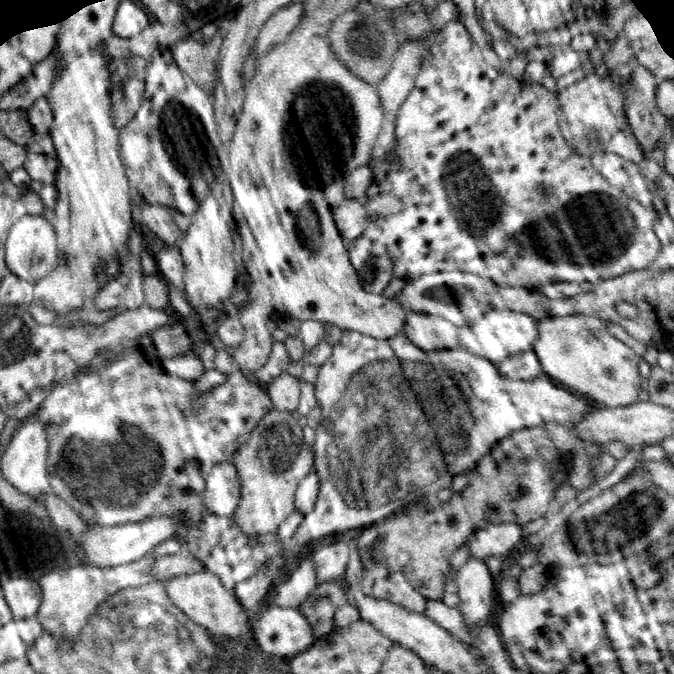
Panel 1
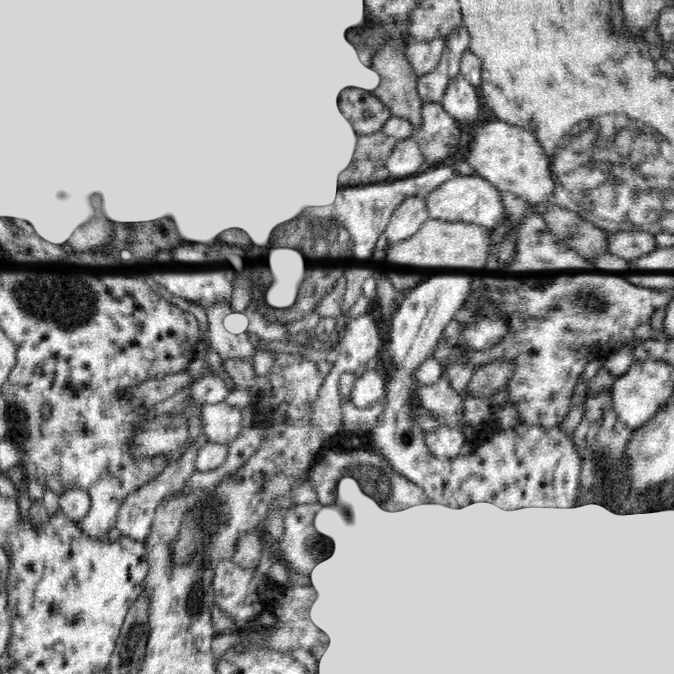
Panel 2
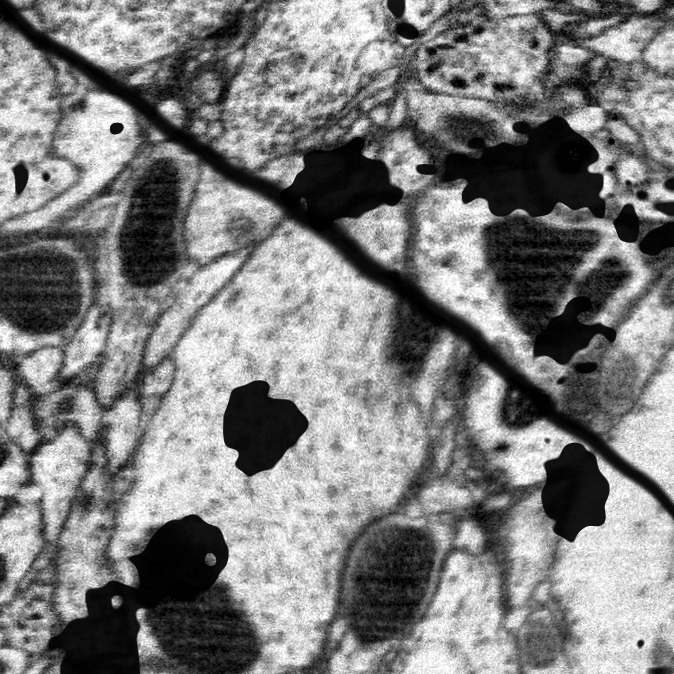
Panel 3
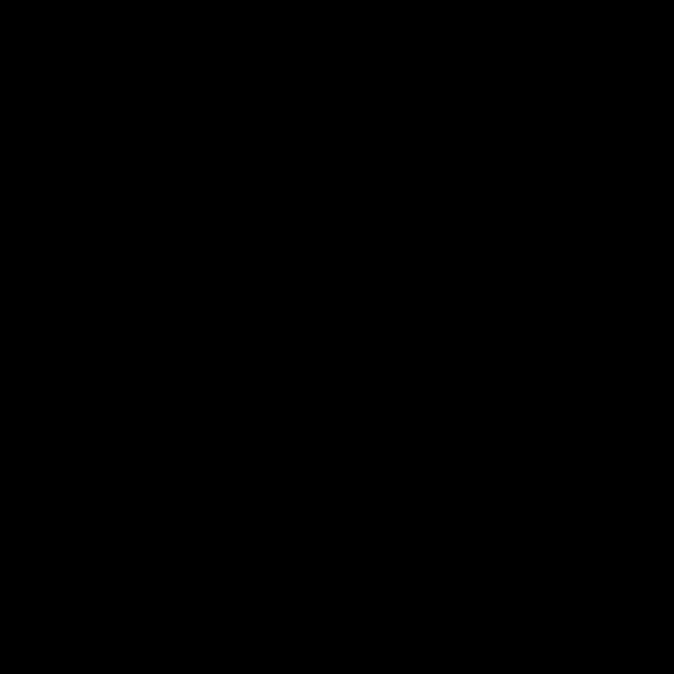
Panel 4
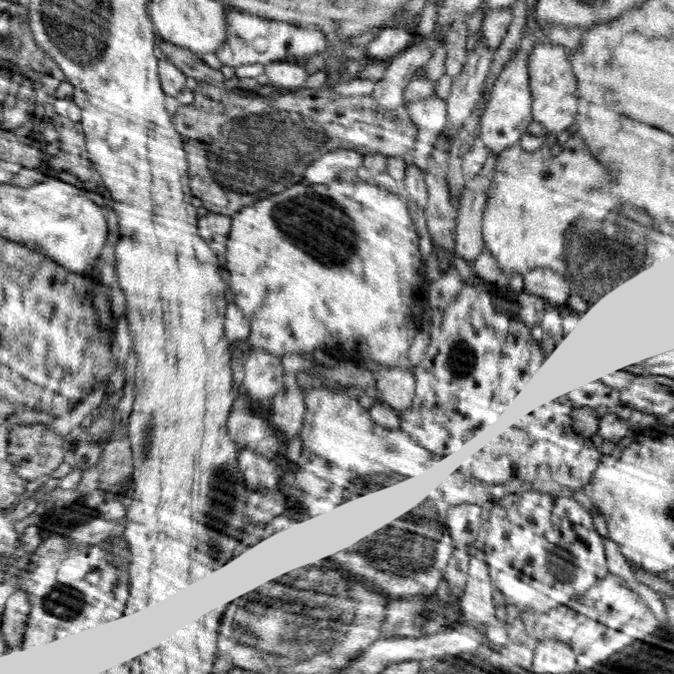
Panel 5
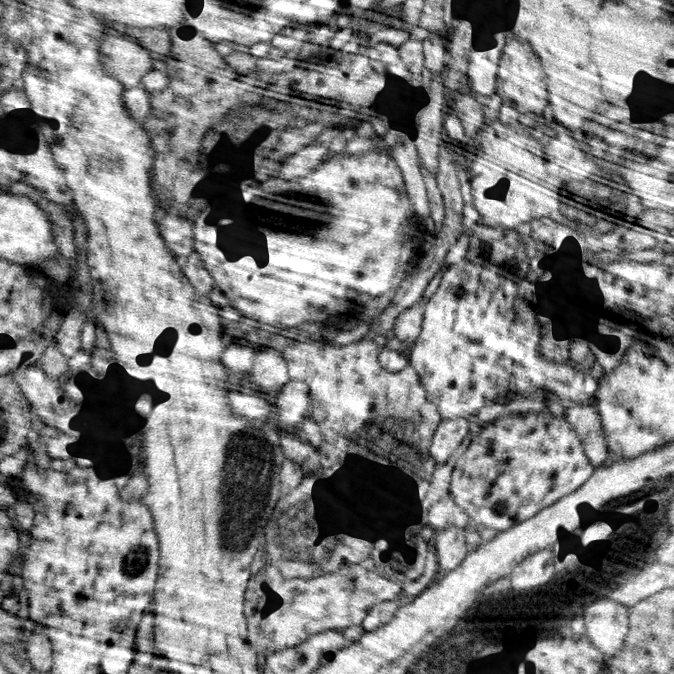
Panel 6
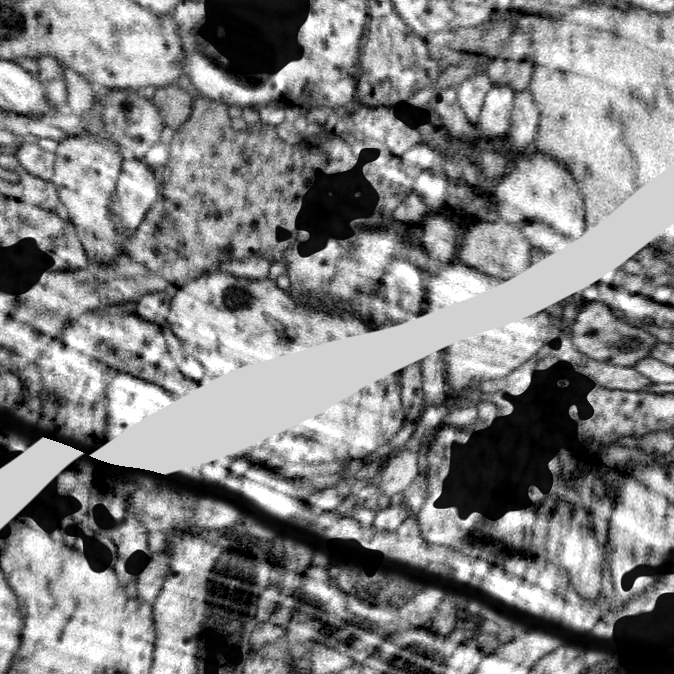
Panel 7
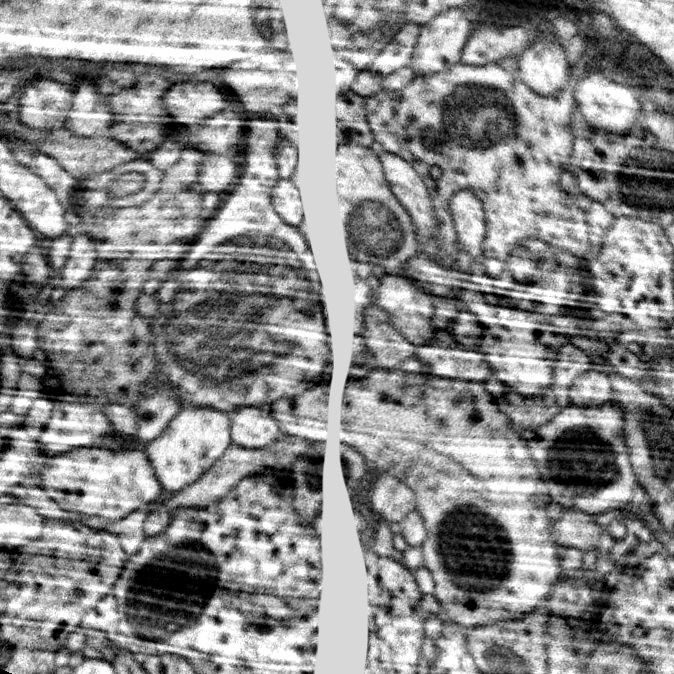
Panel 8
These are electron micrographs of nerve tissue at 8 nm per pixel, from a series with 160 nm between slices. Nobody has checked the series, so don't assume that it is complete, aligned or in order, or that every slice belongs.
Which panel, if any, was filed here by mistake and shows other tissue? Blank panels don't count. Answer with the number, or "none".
3

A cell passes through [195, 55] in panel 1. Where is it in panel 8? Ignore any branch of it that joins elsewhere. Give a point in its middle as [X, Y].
[575, 528]

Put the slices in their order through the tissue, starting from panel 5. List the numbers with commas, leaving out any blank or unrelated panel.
5, 6, 7, 2, 8, 1

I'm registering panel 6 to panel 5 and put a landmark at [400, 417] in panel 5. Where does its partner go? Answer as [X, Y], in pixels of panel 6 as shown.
[399, 347]

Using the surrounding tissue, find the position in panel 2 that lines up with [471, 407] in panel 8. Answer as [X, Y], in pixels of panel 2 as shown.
[326, 446]

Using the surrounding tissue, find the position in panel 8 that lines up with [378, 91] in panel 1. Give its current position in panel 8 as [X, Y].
[459, 620]

